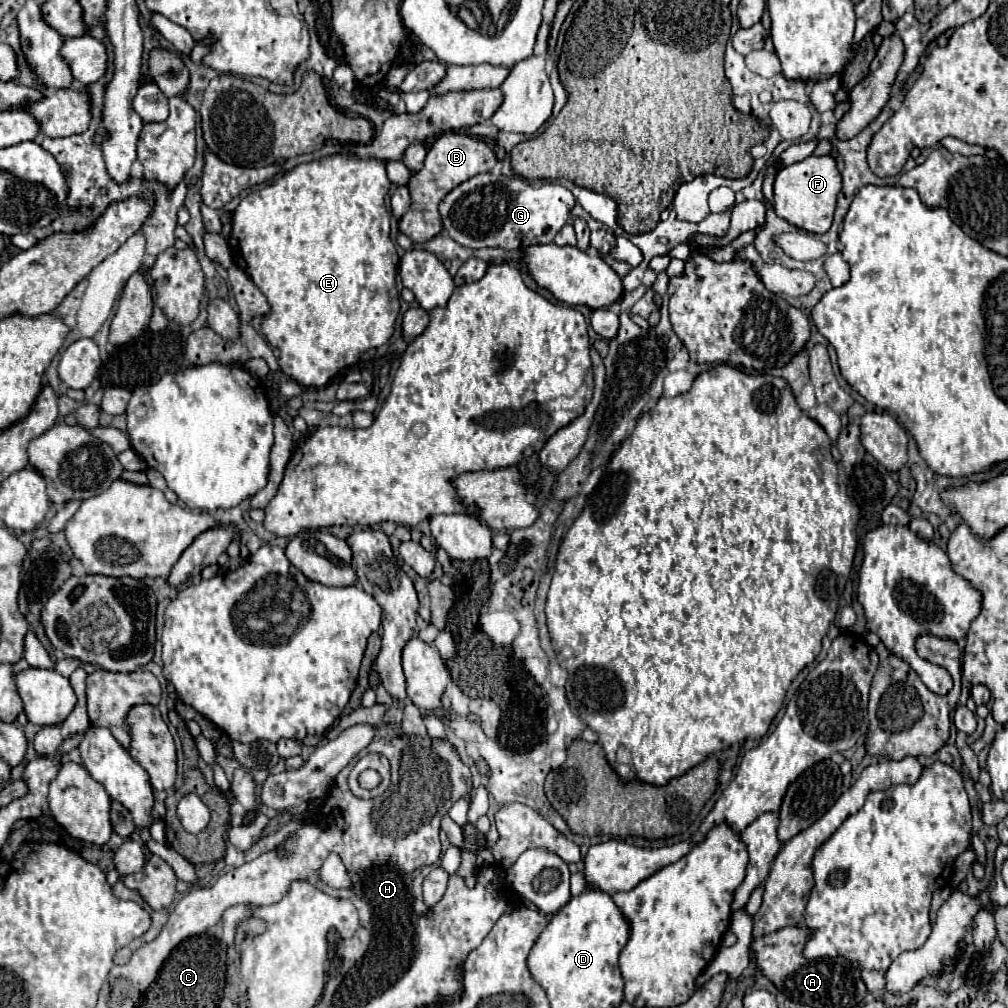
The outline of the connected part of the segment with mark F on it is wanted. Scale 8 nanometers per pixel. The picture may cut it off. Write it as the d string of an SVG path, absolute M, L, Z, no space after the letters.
M808 156L796 164L784 166L774 182L774 210L788 224L812 232L824 234L832 226L836 198L842 188L842 176L832 156Z

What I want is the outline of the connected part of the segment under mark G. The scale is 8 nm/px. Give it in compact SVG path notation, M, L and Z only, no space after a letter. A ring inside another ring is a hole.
M486 172L456 186L440 202L440 216L448 236L464 248L502 248L516 252L534 244L552 244L558 230L568 224L574 204L574 194L560 184L546 182L532 186L520 176L508 178Z

